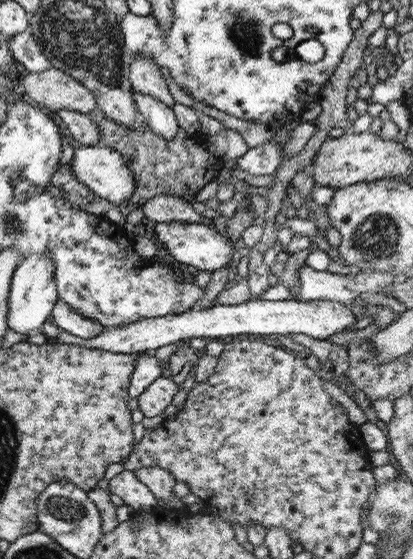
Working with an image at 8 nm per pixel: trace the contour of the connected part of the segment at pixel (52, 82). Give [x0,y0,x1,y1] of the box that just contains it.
[21,67,96,115]

